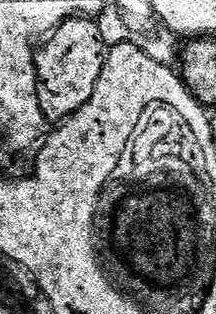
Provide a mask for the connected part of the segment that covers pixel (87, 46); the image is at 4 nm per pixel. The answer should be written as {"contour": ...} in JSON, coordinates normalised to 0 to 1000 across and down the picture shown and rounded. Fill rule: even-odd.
{"contour":[[[426,57],[403,76],[315,76],[315,89],[278,102],[278,140],[241,140],[222,166],[167,153],[185,172],[167,296],[208,379],[241,382],[255,373],[259,385],[292,385],[417,318],[481,204],[481,182],[463,172],[463,127],[444,127],[444,92],[454,83]]]}

